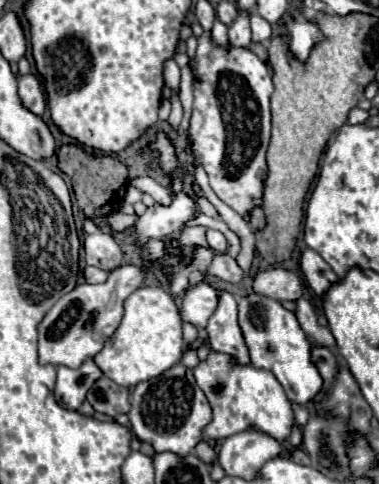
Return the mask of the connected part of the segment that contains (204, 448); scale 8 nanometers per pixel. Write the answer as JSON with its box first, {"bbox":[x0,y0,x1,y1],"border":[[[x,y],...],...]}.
{"bbox":[193,440,215,466],"border":[[[201,440],[195,448],[193,448],[193,452],[197,454],[197,458],[201,458],[205,464],[209,464],[211,466],[211,462],[215,460],[215,450],[209,446],[209,442],[207,440]]]}

